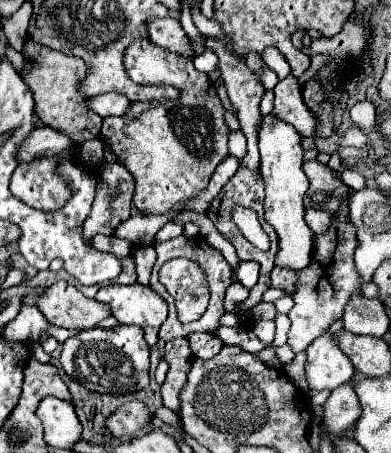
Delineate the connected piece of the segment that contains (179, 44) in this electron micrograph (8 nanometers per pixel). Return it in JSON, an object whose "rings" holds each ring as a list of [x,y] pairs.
{"rings":[[[149,17],[147,19],[147,31],[149,39],[155,45],[161,45],[163,49],[173,49],[181,55],[193,57],[193,47],[189,45],[189,39],[177,19],[171,17]]]}

